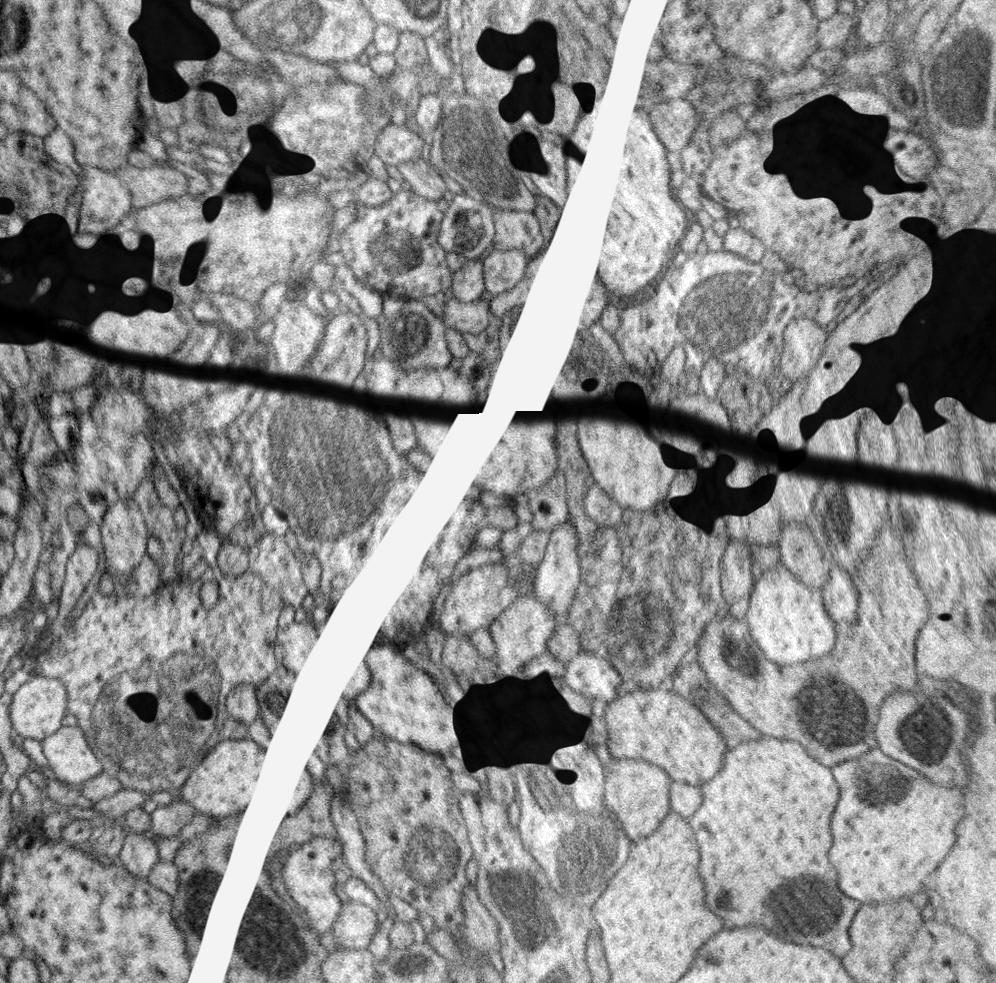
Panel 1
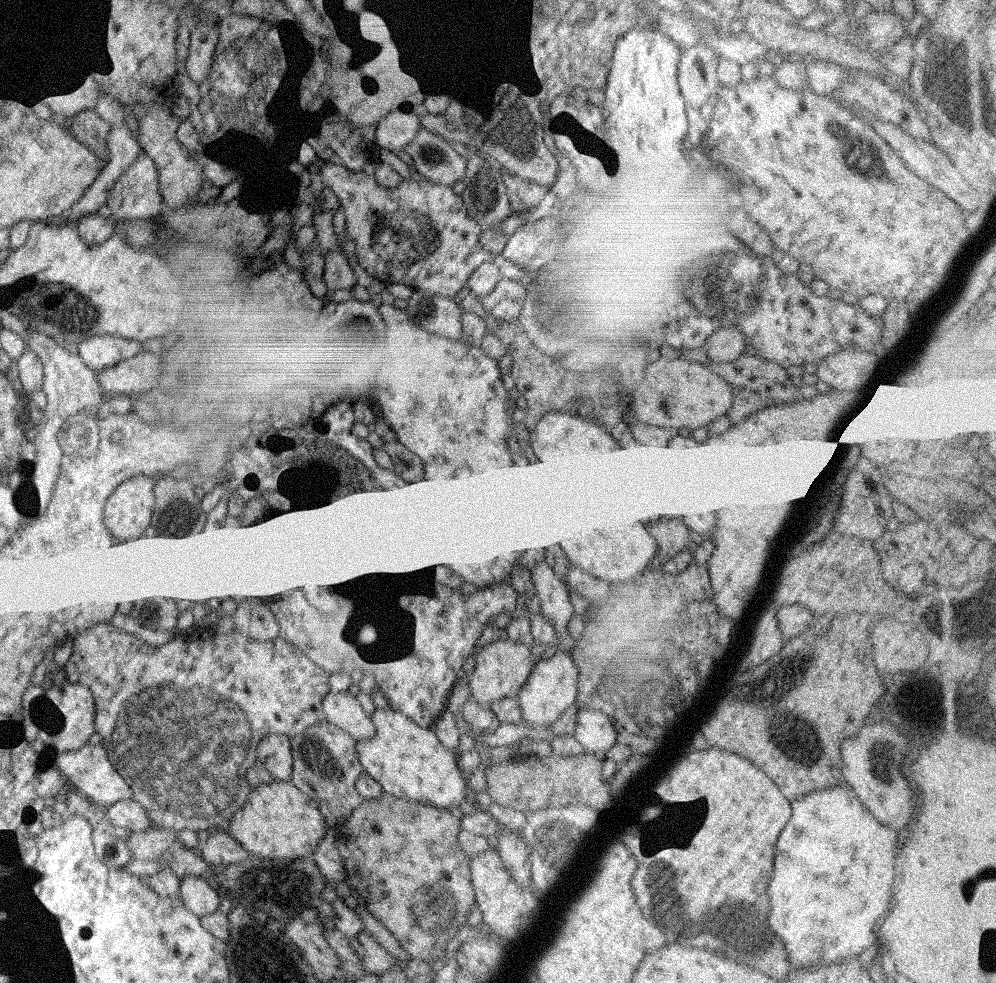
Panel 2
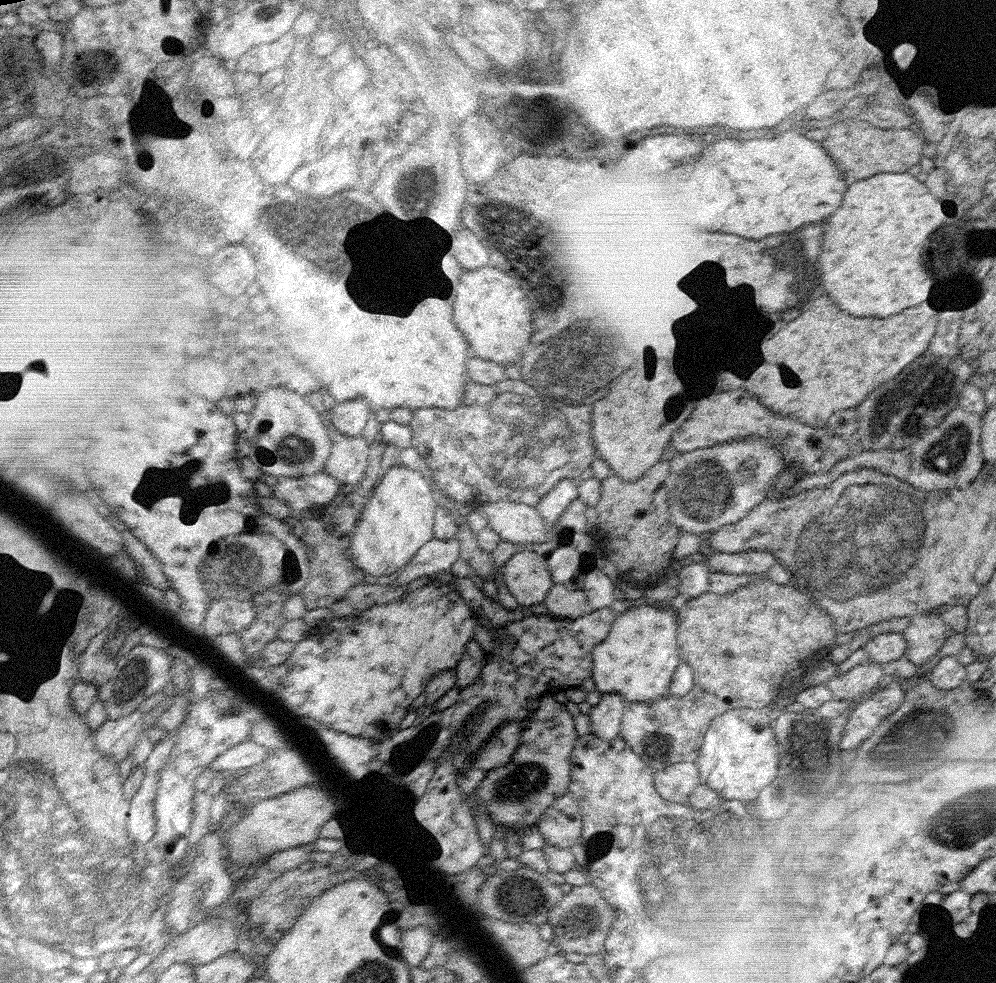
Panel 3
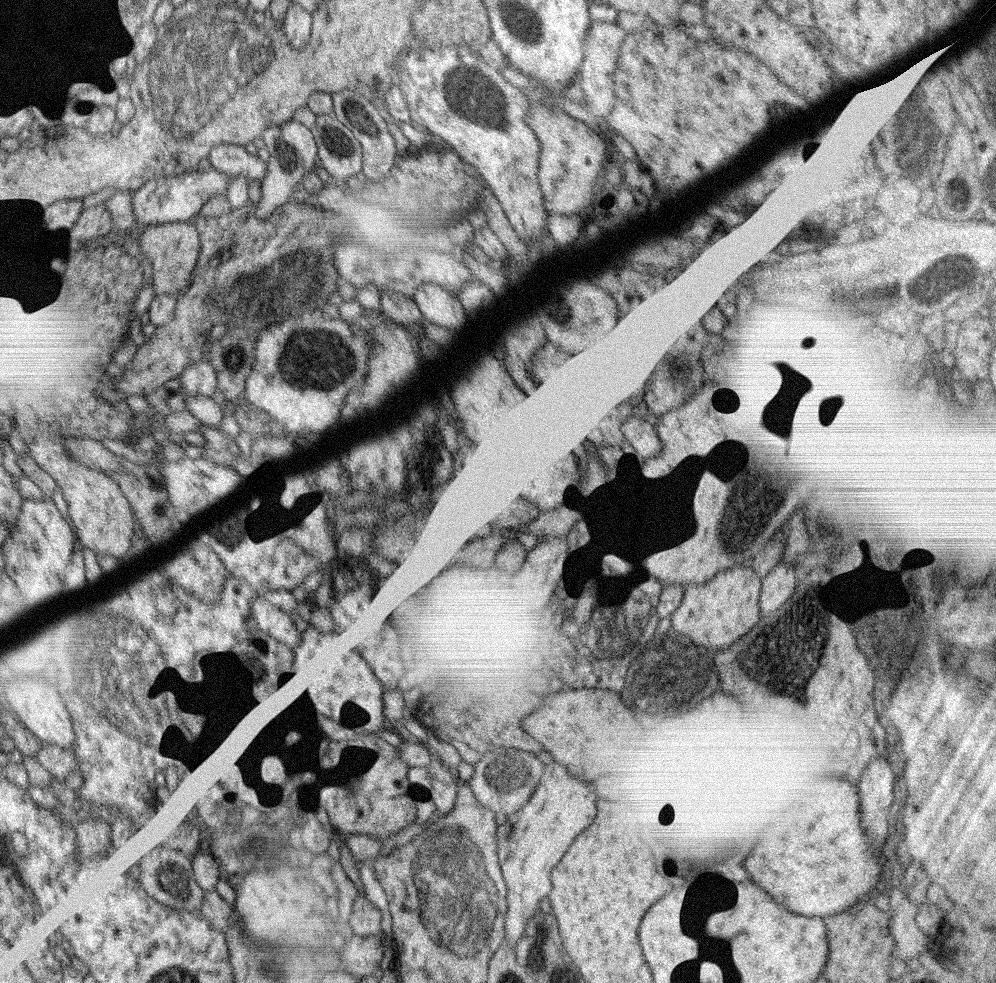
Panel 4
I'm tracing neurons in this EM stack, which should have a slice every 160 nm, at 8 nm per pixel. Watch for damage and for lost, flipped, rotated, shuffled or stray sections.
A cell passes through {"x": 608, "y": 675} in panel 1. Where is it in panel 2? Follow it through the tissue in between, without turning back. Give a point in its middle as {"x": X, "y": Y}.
{"x": 595, "y": 732}

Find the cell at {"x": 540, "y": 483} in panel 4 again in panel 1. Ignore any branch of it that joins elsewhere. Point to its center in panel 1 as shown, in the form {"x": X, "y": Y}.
{"x": 625, "y": 454}

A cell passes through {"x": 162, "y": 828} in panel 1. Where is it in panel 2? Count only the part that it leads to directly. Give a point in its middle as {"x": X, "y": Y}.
{"x": 222, "y": 849}

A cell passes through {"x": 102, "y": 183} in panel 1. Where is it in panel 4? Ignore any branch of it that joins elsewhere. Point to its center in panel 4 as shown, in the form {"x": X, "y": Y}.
{"x": 60, "y": 217}

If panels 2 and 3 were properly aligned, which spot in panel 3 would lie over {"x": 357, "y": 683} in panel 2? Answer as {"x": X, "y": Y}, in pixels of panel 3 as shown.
{"x": 578, "y": 706}

